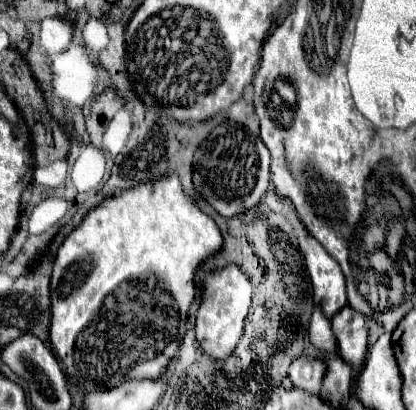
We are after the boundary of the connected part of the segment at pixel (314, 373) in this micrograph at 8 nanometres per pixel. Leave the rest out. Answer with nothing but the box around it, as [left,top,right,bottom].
[288,355,326,393]

